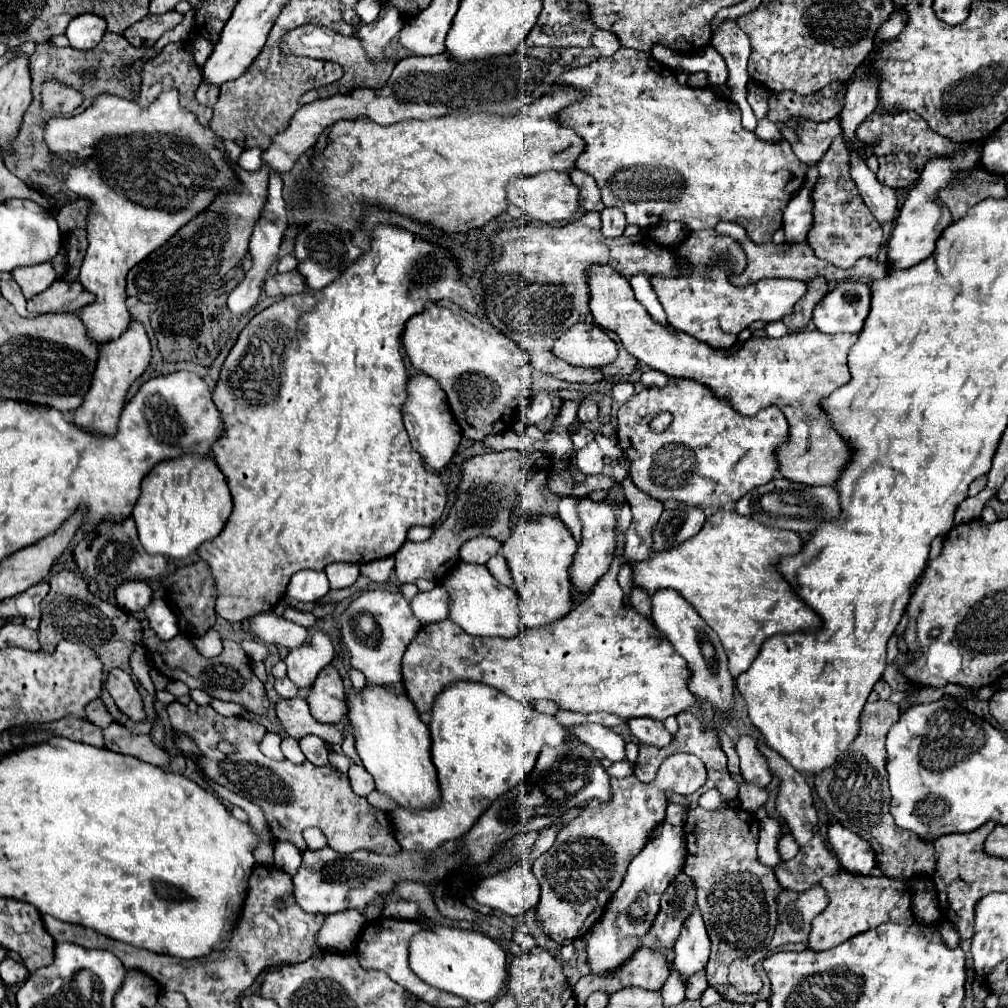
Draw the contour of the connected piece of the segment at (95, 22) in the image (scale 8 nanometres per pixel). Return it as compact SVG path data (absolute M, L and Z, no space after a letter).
M96 14L76 16L66 28L66 36L70 40L70 46L76 50L94 48L102 40L104 32L106 32L106 22L104 22L104 18L100 18Z

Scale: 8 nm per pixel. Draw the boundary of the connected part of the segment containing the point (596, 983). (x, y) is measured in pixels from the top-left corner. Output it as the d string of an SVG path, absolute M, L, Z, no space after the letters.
M636 950L630 960L626 960L620 968L608 972L606 976L582 976L574 984L574 994L578 1004L584 1004L586 998L592 992L604 992L604 994L614 994L622 988L644 988L658 992L662 988L662 958L660 954L654 954L652 950Z

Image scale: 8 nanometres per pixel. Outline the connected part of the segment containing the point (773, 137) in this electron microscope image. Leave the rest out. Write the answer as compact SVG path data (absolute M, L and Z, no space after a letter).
M766 116L758 120L756 134L758 134L758 138L762 138L762 140L766 140L766 142L778 142L778 140L782 140L782 134L778 132L776 124L774 124L774 122L768 122Z

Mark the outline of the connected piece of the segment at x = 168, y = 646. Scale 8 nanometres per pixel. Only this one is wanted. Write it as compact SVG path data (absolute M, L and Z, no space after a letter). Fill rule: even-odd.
M178 634L172 640L156 640L156 646L152 648L152 656L156 666L166 674L170 680L182 680L190 688L206 688L206 692L212 698L236 702L244 706L248 712L258 716L268 716L268 698L264 684L254 676L250 668L250 658L242 652L240 644L234 640L224 640L224 650L220 656L204 658L196 646L192 646L190 638L184 634Z

